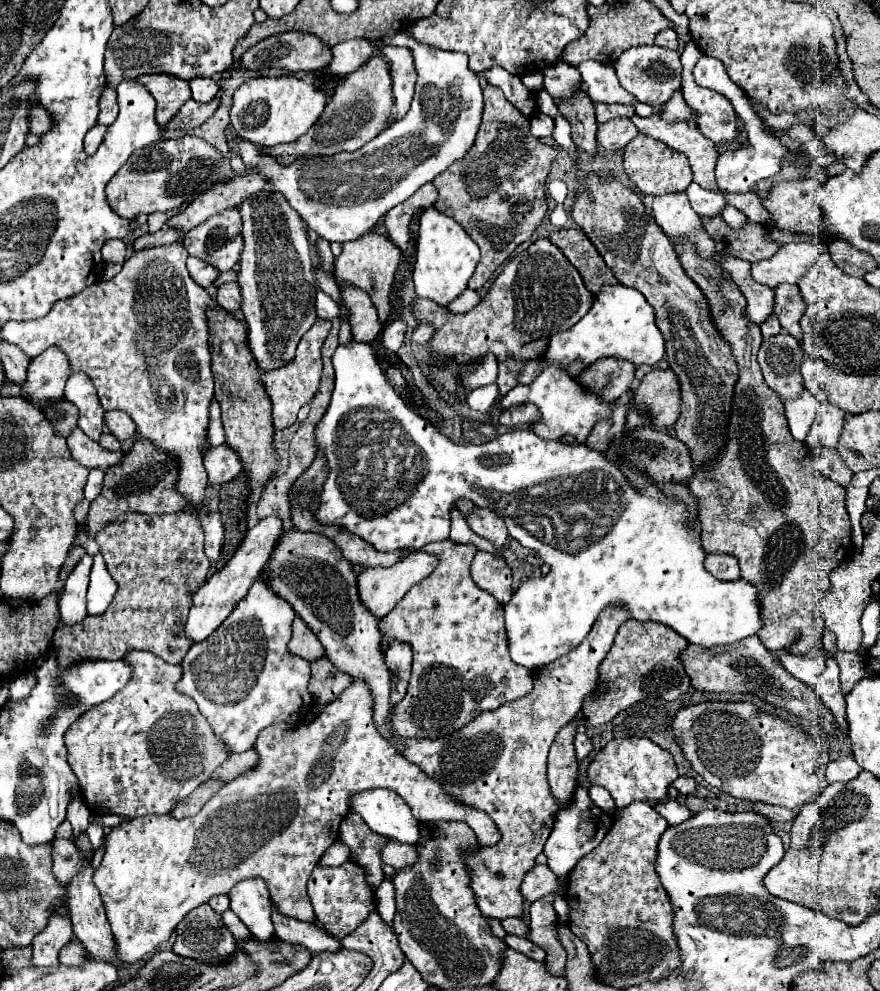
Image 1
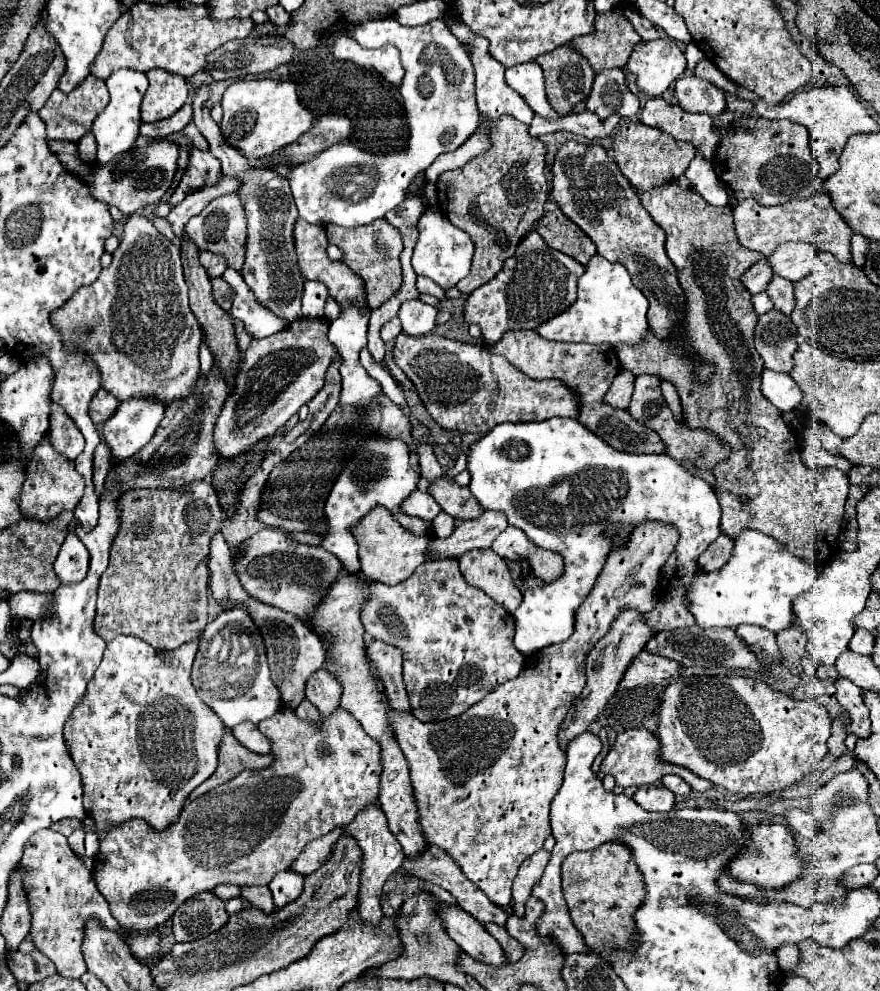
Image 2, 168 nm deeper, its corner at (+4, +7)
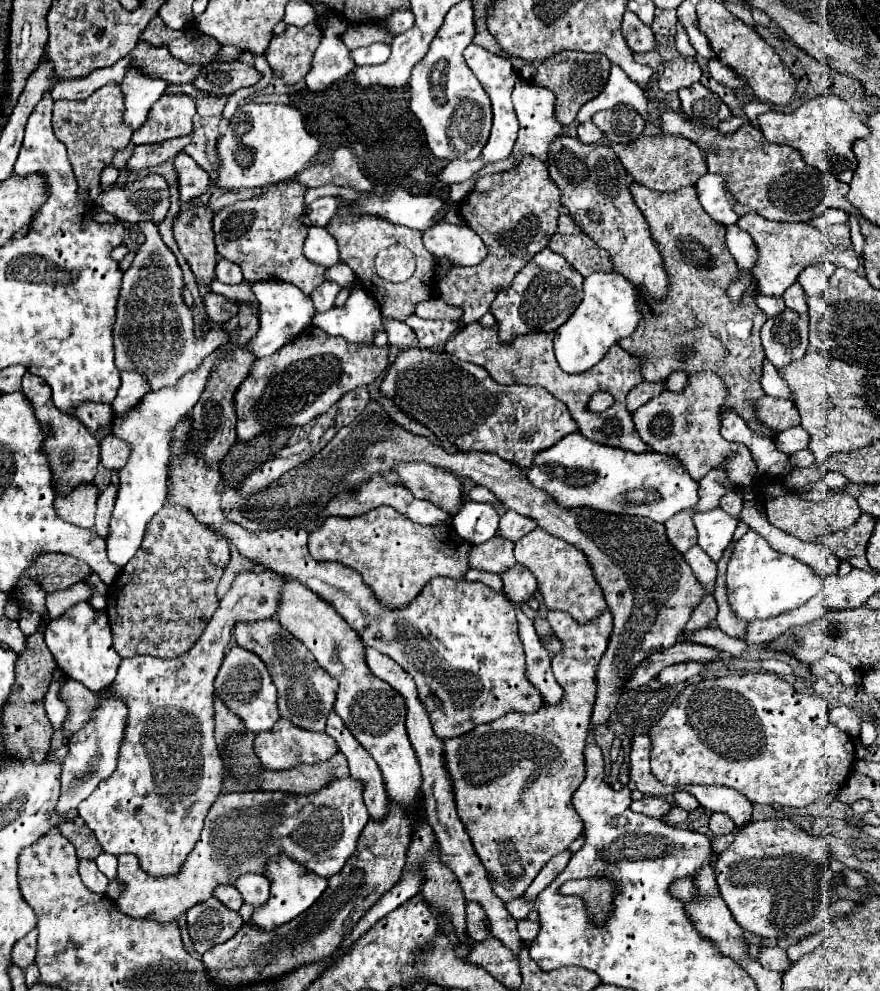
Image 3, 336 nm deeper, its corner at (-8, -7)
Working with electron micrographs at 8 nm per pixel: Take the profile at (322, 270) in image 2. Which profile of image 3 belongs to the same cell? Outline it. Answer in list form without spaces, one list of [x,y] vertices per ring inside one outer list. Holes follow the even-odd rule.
[[[286,181],[268,187],[268,191],[258,199],[236,201],[214,215],[212,223],[216,251],[224,259],[240,265],[244,281],[256,283],[264,279],[280,279],[296,285],[304,295],[310,295],[326,281],[326,267],[304,257],[308,227],[298,221],[298,217],[304,213],[304,193],[304,185]]]

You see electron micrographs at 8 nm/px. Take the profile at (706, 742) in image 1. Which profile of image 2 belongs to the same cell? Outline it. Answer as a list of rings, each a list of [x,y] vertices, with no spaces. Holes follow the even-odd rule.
[[[694,675],[680,677],[664,689],[658,713],[658,757],[664,763],[680,765],[710,779],[714,785],[732,793],[774,793],[788,785],[802,781],[828,753],[826,741],[830,737],[830,715],[818,701],[800,701],[768,687],[762,679],[740,675]]]

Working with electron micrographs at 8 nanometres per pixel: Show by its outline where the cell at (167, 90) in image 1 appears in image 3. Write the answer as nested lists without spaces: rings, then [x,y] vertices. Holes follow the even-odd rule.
[[[166,93],[152,105],[148,121],[132,135],[132,141],[136,145],[144,145],[190,135],[194,127],[194,115],[196,103],[190,95]]]

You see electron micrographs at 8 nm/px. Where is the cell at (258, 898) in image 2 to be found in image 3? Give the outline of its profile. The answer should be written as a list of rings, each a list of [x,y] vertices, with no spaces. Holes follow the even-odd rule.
[[[240,875],[236,881],[236,889],[242,893],[244,903],[252,905],[254,909],[262,907],[270,897],[270,881],[264,875]]]

